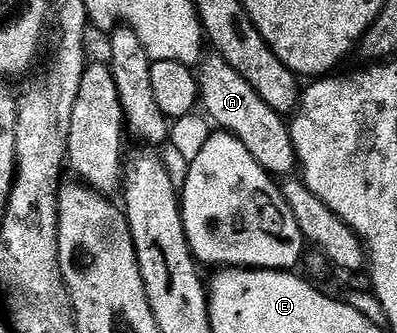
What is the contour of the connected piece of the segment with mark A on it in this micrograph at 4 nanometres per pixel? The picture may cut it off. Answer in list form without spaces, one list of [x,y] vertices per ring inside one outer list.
[[[216,55],[206,56],[200,62],[197,83],[199,105],[204,116],[218,130],[235,134],[243,147],[255,155],[255,163],[266,169],[270,177],[289,179],[298,172],[297,156],[286,118],[267,107],[267,103],[255,95],[255,87],[251,87],[251,83],[247,83],[247,79],[231,67],[231,63]]]

